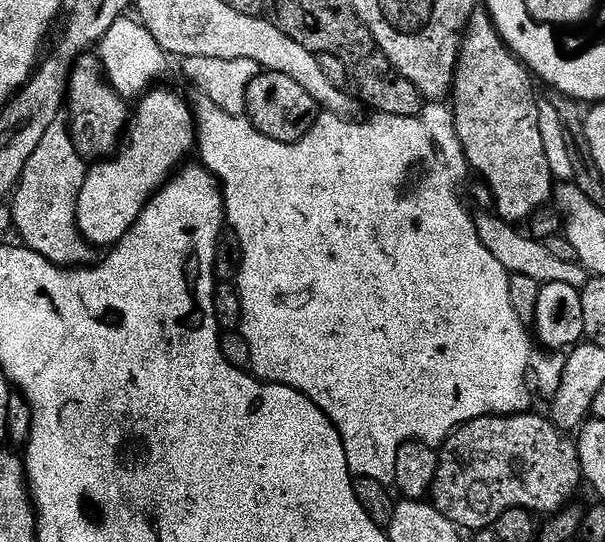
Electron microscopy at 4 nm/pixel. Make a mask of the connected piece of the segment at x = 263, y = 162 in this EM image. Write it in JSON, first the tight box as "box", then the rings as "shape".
{"box":[190,93,534,487],"shape":[[[197,93],[195,97],[196,99],[191,99],[190,105],[192,113],[196,116],[196,133],[194,137],[198,143],[199,161],[219,182],[220,191],[224,194],[224,217],[227,225],[237,233],[237,238],[241,242],[238,289],[242,300],[242,316],[240,317],[238,329],[240,335],[246,340],[246,344],[250,346],[251,373],[265,382],[276,382],[279,386],[294,388],[298,392],[305,394],[311,402],[318,404],[318,408],[322,408],[324,415],[332,421],[334,428],[338,428],[338,432],[342,436],[342,444],[346,448],[346,464],[349,472],[356,478],[378,480],[378,484],[391,487],[394,483],[394,463],[398,461],[398,448],[402,448],[402,444],[425,442],[428,446],[439,447],[452,435],[453,430],[456,430],[459,426],[466,425],[470,420],[489,418],[491,414],[522,414],[529,409],[527,374],[528,369],[532,366],[534,338],[530,333],[529,327],[518,316],[518,312],[514,312],[514,304],[510,304],[510,275],[508,270],[502,268],[502,264],[498,264],[498,260],[494,260],[494,256],[490,256],[490,248],[486,248],[486,244],[482,244],[482,240],[478,236],[473,211],[468,211],[464,207],[463,200],[460,199],[460,185],[467,180],[468,174],[470,175],[470,167],[464,155],[462,144],[456,135],[456,120],[452,117],[452,111],[447,105],[425,105],[415,118],[399,118],[393,114],[377,113],[372,116],[376,118],[370,119],[369,122],[352,122],[356,120],[348,116],[324,112],[317,117],[316,122],[312,125],[311,132],[301,142],[279,142],[278,140],[270,140],[270,136],[260,134],[258,128],[253,122],[249,122],[247,117],[222,112],[222,108],[218,108],[218,104],[214,104],[214,100],[210,100],[205,94]]]}

